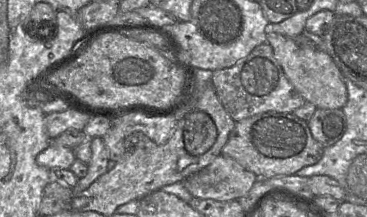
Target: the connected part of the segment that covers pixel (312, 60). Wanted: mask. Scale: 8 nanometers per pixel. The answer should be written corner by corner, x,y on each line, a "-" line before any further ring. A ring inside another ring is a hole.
274,31
267,33
266,43
272,47
274,57
288,80
307,102
316,108
342,109
348,99
347,88
341,70
328,53
315,45
297,44
293,38

